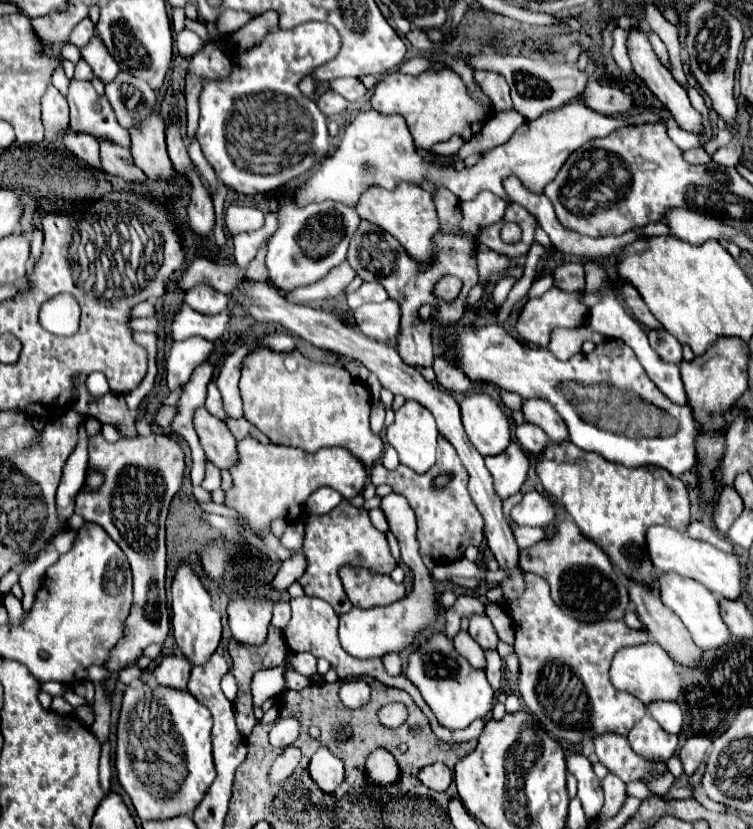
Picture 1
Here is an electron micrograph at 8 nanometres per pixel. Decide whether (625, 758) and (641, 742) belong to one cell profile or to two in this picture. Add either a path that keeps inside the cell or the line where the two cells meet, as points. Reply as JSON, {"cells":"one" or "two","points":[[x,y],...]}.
{"cells":"two","points":[[627,737],[628,742],[632,747],[632,750],[638,756],[641,756],[642,758],[645,758],[649,761],[662,761],[666,763]]}

